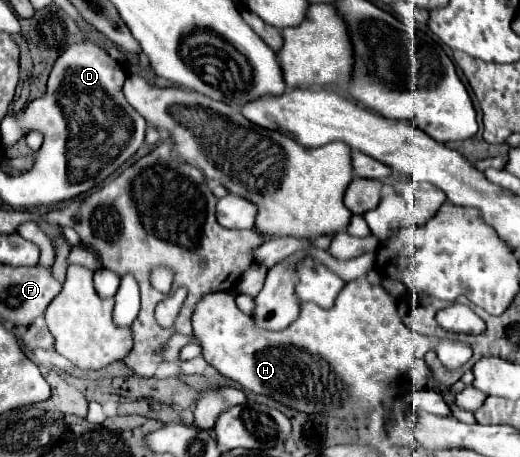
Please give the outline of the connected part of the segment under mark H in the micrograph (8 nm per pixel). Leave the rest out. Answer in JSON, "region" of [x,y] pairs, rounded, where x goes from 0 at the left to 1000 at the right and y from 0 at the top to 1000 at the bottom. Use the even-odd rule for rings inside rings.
{"region":[[[702,606],[663,619],[637,676],[621,676],[610,663],[583,663],[575,698],[540,724],[506,724],[490,716],[483,689],[456,676],[448,637],[406,641],[394,646],[375,676],[371,724],[387,746],[398,794],[425,821],[456,834],[467,851],[513,864],[579,904],[675,921],[702,917],[717,899],[737,899],[752,877],[775,873],[787,860],[825,851],[829,816],[813,781],[821,764],[833,764],[840,742],[790,724],[775,707],[756,650],[733,624],[713,624]]]}

